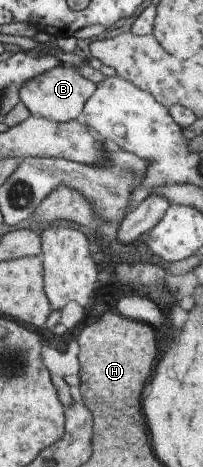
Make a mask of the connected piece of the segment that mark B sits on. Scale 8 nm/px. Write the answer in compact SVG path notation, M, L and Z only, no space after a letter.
M63 61L33 80L23 84L19 90L19 101L30 110L31 115L41 116L55 122L69 122L82 117L83 107L97 88L96 84L85 78L74 65Z

